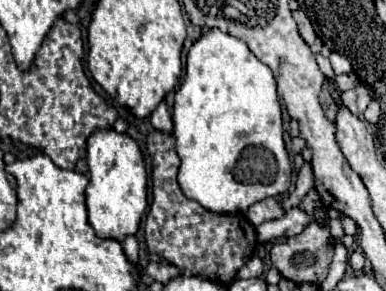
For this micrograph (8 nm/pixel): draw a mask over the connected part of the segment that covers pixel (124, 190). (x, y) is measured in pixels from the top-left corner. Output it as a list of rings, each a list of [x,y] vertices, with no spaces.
[[[114,129],[96,131],[96,135],[88,139],[88,167],[90,185],[86,187],[86,207],[90,227],[100,239],[114,239],[122,243],[126,237],[138,233],[142,215],[148,207],[148,185],[142,151],[128,135],[120,135]]]

